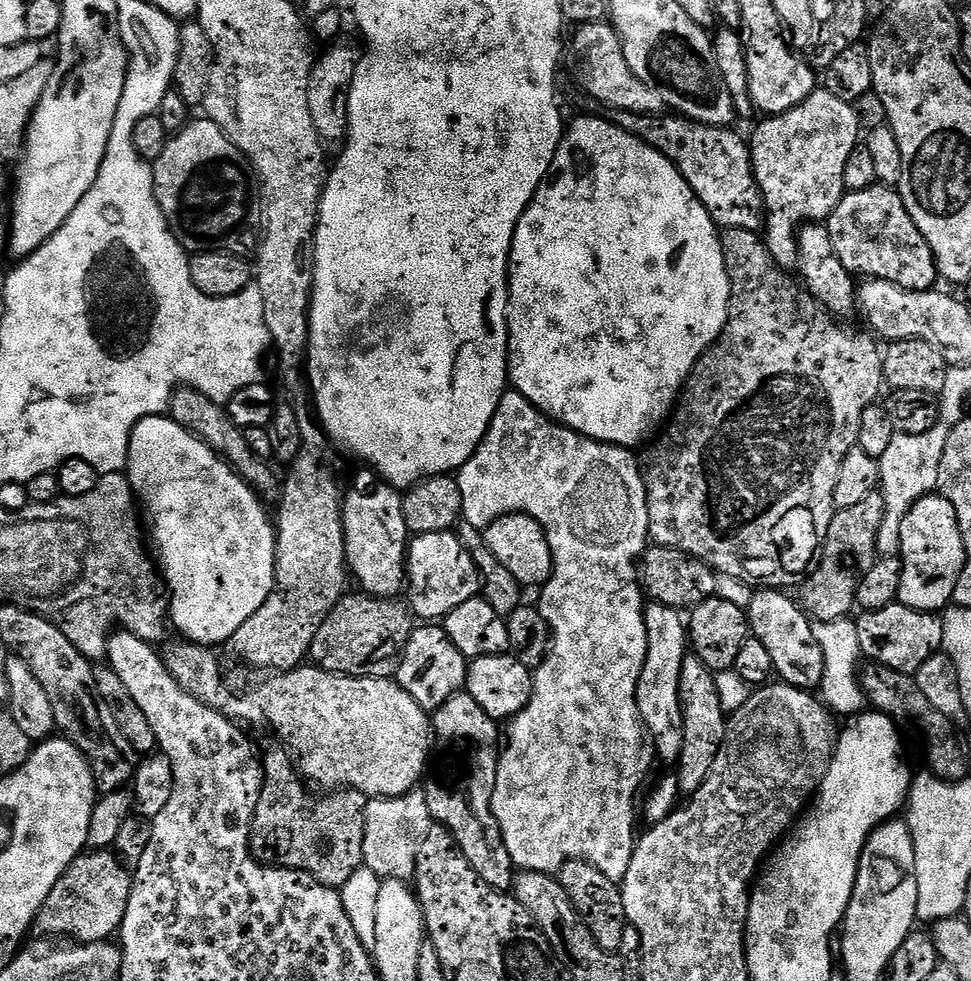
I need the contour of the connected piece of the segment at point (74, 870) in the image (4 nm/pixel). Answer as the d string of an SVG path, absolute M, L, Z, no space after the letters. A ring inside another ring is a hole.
M88 850L83 854L76 857L76 861L66 870L66 874L62 874L62 878L58 878L58 882L54 882L54 890L46 898L46 902L42 902L42 910L38 910L36 915L36 922L34 925L35 935L40 938L56 938L52 936L64 936L60 938L67 938L69 941L77 944L93 944L94 942L100 942L102 940L111 941L113 937L119 933L122 922L126 918L126 906L130 902L130 890L132 889L132 877L133 873L129 869L125 868L124 863L120 860L120 857L116 855L112 850Z

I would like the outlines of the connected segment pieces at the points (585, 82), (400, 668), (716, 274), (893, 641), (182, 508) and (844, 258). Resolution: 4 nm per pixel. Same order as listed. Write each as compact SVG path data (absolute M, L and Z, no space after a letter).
M581 23L575 30L577 32L570 36L571 47L566 52L566 68L568 64L569 74L586 95L593 96L600 104L609 104L609 109L621 112L660 114L665 111L666 105L660 95L654 94L653 89L642 83L634 70L630 70L620 45L620 35L611 23Z
M416 626L413 627L412 636L406 642L404 651L398 657L394 679L402 686L402 690L406 690L406 694L410 694L410 698L414 698L414 702L418 702L418 706L435 710L442 706L442 702L446 702L446 698L456 692L465 691L469 663L469 657L463 656L458 646L450 642L443 627Z
M580 116L573 124L571 121L565 127L548 175L540 183L514 230L508 255L508 378L511 387L565 428L572 428L581 436L599 440L601 444L635 449L635 444L643 445L669 419L692 368L722 334L728 321L731 297L732 283L724 265L721 233L677 168L658 150L622 130L611 119Z
M897 602L882 610L864 612L861 617L856 620L860 651L873 664L915 674L931 656L937 655L944 647L944 621L939 615L919 612Z
M167 415L147 416L134 426L128 443L128 467L126 469L128 481L136 493L136 499L143 515L146 517L146 532L150 537L151 547L154 549L155 559L158 561L159 571L164 577L165 585L170 597L170 624L177 628L183 639L191 640L194 644L205 646L227 645L231 641L234 630L250 618L250 614L258 614L262 610L262 602L270 598L276 585L276 529L270 519L270 512L263 508L261 497L240 477L232 467L221 460L212 449L207 448L199 438L193 436L188 429L178 422L174 422Z
M873 186L848 192L840 199L827 221L834 254L855 277L885 280L900 288L927 292L937 283L934 254L922 238L922 230L914 226L914 218L906 210L899 191L892 186Z

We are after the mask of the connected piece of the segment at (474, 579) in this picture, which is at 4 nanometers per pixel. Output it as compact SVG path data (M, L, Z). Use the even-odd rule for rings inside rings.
M455 531L411 537L406 565L406 603L413 617L420 619L421 616L424 622L443 621L450 610L458 610L462 602L477 599L481 592L478 566Z

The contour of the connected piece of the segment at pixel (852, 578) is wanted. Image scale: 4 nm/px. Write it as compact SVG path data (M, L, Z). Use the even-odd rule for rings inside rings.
M866 499L858 506L839 509L826 525L818 559L799 589L798 600L809 620L818 624L842 620L851 613L848 611L856 608L856 591L860 580L878 559L876 536L884 520L881 505L872 503L871 499Z

